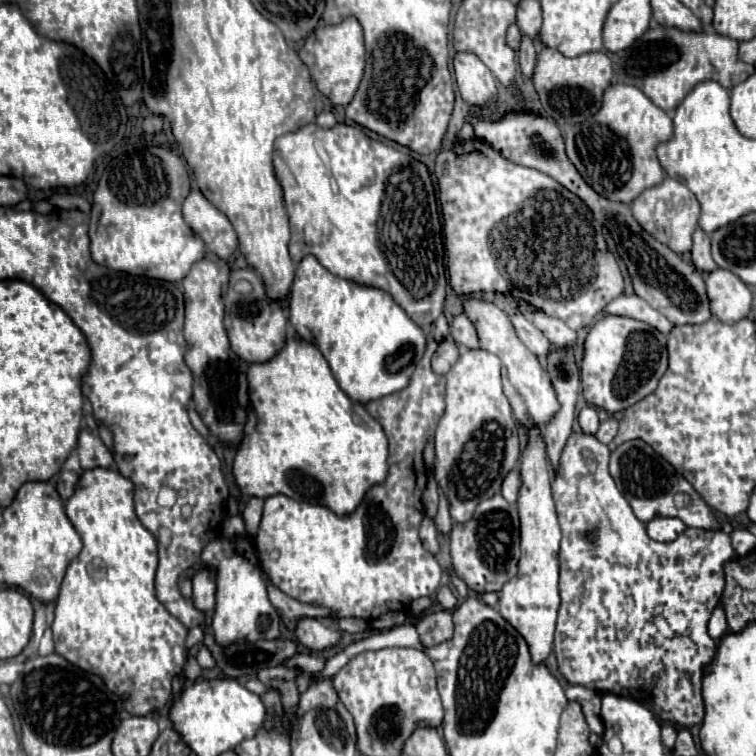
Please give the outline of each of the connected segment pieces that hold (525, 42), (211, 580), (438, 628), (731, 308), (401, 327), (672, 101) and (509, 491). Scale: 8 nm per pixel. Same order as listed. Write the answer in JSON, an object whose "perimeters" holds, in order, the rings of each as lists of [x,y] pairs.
{"perimeters":[[[[521,35],[517,55],[519,55],[519,65],[523,69],[523,75],[531,77],[533,69],[535,69],[535,47],[533,47],[533,41],[527,35]]],[[[201,569],[193,577],[193,605],[207,613],[215,609],[215,575],[209,569]]],[[[435,611],[435,613],[423,615],[415,627],[419,631],[423,645],[427,645],[427,647],[439,645],[439,643],[451,639],[451,633],[453,633],[451,611]]],[[[715,269],[707,275],[707,295],[711,301],[711,313],[723,323],[735,323],[751,311],[751,291],[727,269]]],[[[309,255],[297,265],[289,297],[289,321],[297,337],[319,347],[323,357],[329,361],[339,387],[347,393],[347,397],[351,397],[351,401],[367,405],[409,385],[411,373],[417,365],[417,357],[423,357],[425,351],[425,335],[421,327],[417,327],[385,291],[359,287],[351,281],[339,279],[337,275],[327,271],[315,257]]],[[[651,27],[629,49],[617,53],[615,79],[639,87],[663,111],[673,111],[701,81],[711,79],[725,89],[745,81],[753,73],[753,67],[737,59],[737,47],[739,43],[735,39],[723,37],[719,33]]],[[[513,469],[505,481],[503,481],[503,489],[501,489],[501,495],[505,497],[507,503],[515,505],[517,499],[519,499],[519,485],[521,485],[521,477],[519,477],[519,469]]]]}

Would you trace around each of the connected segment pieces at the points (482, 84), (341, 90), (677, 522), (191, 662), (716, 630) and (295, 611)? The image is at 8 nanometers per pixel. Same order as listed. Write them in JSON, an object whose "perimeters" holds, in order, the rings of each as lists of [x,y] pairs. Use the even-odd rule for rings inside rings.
{"perimeters":[[[[459,51],[453,57],[453,67],[461,97],[471,105],[489,105],[497,87],[487,65],[483,65],[473,53]]],[[[349,17],[339,25],[325,25],[317,27],[299,49],[301,61],[307,65],[311,79],[315,81],[317,89],[331,99],[335,105],[347,105],[363,77],[365,69],[365,47],[363,47],[363,31],[357,19]]],[[[655,517],[645,527],[647,527],[647,535],[651,539],[673,541],[685,529],[685,523],[681,519],[673,519],[673,517]]],[[[189,657],[189,659],[187,659],[187,665],[185,665],[185,669],[183,669],[183,675],[187,677],[187,681],[189,681],[189,683],[191,683],[191,681],[195,681],[195,679],[201,675],[201,667],[197,665],[195,657]]],[[[717,605],[717,609],[713,611],[711,619],[709,619],[709,637],[719,641],[725,633],[727,633],[727,621],[725,621],[725,613],[723,613],[723,607]]],[[[267,581],[267,589],[269,589],[271,603],[275,605],[277,613],[281,615],[281,619],[289,631],[295,631],[295,621],[299,621],[299,617],[321,619],[321,617],[329,615],[329,609],[321,609],[321,607],[313,607],[313,605],[305,605],[301,601],[295,601],[293,597],[289,597],[289,595],[281,593],[277,587],[273,587],[269,581]]]]}

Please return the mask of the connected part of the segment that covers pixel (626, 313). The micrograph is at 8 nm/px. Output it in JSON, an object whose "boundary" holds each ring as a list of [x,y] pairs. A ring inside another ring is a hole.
{"boundary":[[[619,295],[615,301],[607,303],[601,311],[603,315],[621,315],[621,317],[631,317],[637,321],[643,321],[647,325],[653,325],[655,329],[659,329],[661,333],[669,333],[671,331],[671,323],[653,307],[649,307],[641,297],[637,295]]]}

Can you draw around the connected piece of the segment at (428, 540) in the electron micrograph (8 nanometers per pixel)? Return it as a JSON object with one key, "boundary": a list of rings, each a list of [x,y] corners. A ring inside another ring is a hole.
{"boundary":[[[425,515],[425,517],[423,517],[423,521],[421,521],[419,537],[421,537],[421,541],[423,541],[423,545],[425,545],[425,549],[427,549],[427,551],[437,553],[437,549],[439,549],[439,543],[437,543],[437,529],[435,529],[433,519],[431,519],[431,517],[427,517],[427,515]]]}

